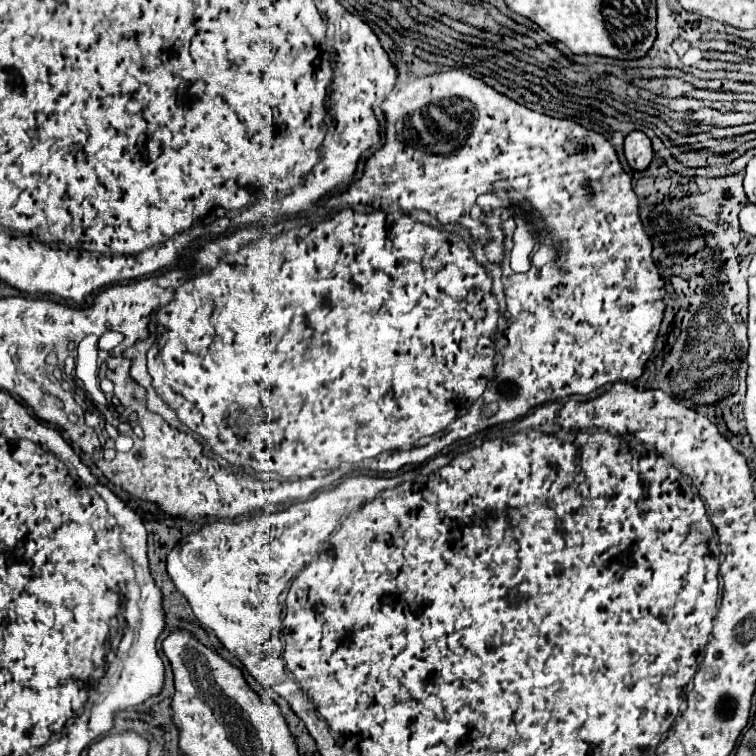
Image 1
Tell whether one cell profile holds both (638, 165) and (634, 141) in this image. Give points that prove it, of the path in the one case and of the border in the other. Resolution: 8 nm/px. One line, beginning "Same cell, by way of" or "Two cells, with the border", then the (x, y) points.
Same cell, by way of (645, 156)

